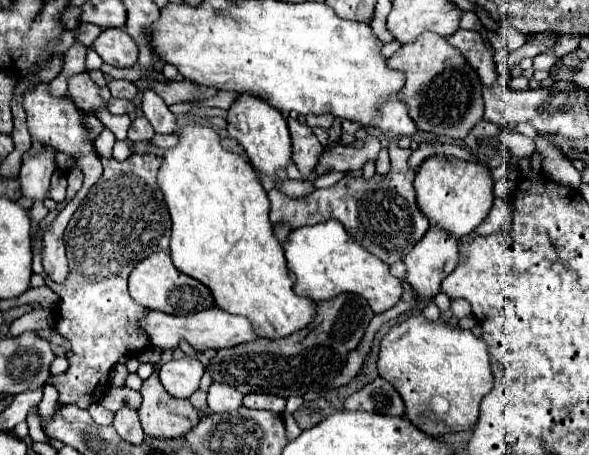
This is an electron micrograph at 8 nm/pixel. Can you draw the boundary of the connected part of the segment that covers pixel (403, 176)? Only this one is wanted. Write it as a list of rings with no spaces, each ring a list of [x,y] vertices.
[[[394,142],[390,144],[390,162],[392,168],[386,176],[374,176],[372,180],[364,180],[360,176],[346,176],[330,188],[316,190],[312,196],[294,200],[284,196],[280,190],[270,190],[268,198],[272,204],[270,222],[272,224],[288,224],[292,230],[302,226],[312,226],[336,218],[344,224],[348,234],[370,254],[378,256],[384,264],[394,264],[404,260],[406,254],[414,248],[416,242],[430,228],[426,216],[418,210],[414,196],[414,172],[408,166],[410,150],[398,148]]]

